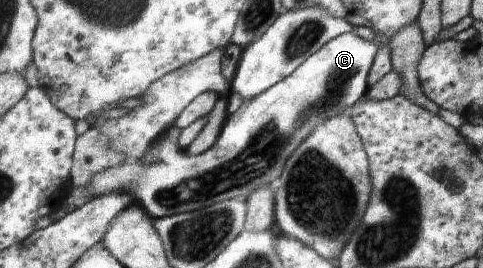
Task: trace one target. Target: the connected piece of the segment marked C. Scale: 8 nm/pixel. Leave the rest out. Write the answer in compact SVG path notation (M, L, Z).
M353 31L340 34L333 41L323 45L315 54L311 54L289 77L283 78L277 85L271 86L258 97L243 100L239 109L226 120L218 141L205 153L197 156L187 153L179 148L176 133L168 131L149 148L143 160L126 160L123 166L103 170L94 177L91 186L72 187L64 202L67 206L76 209L99 194L127 190L135 196L136 202L147 209L147 214L151 214L156 219L202 209L229 199L246 202L254 190L263 188L267 184L277 184L286 162L293 156L298 146L318 129L318 126L327 122L329 118L341 116L345 108L353 106L366 96L370 69L373 68L374 57L377 56L378 50L378 45L373 44L373 38L363 40Z

